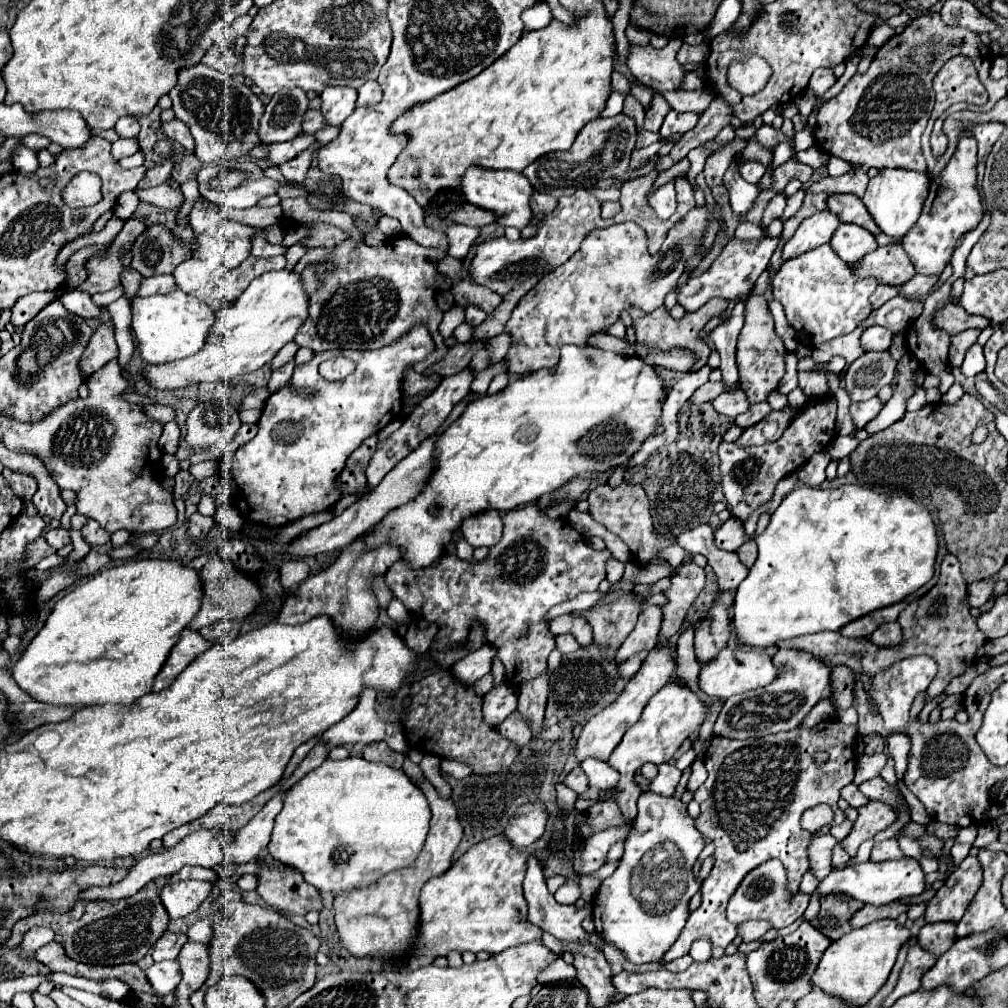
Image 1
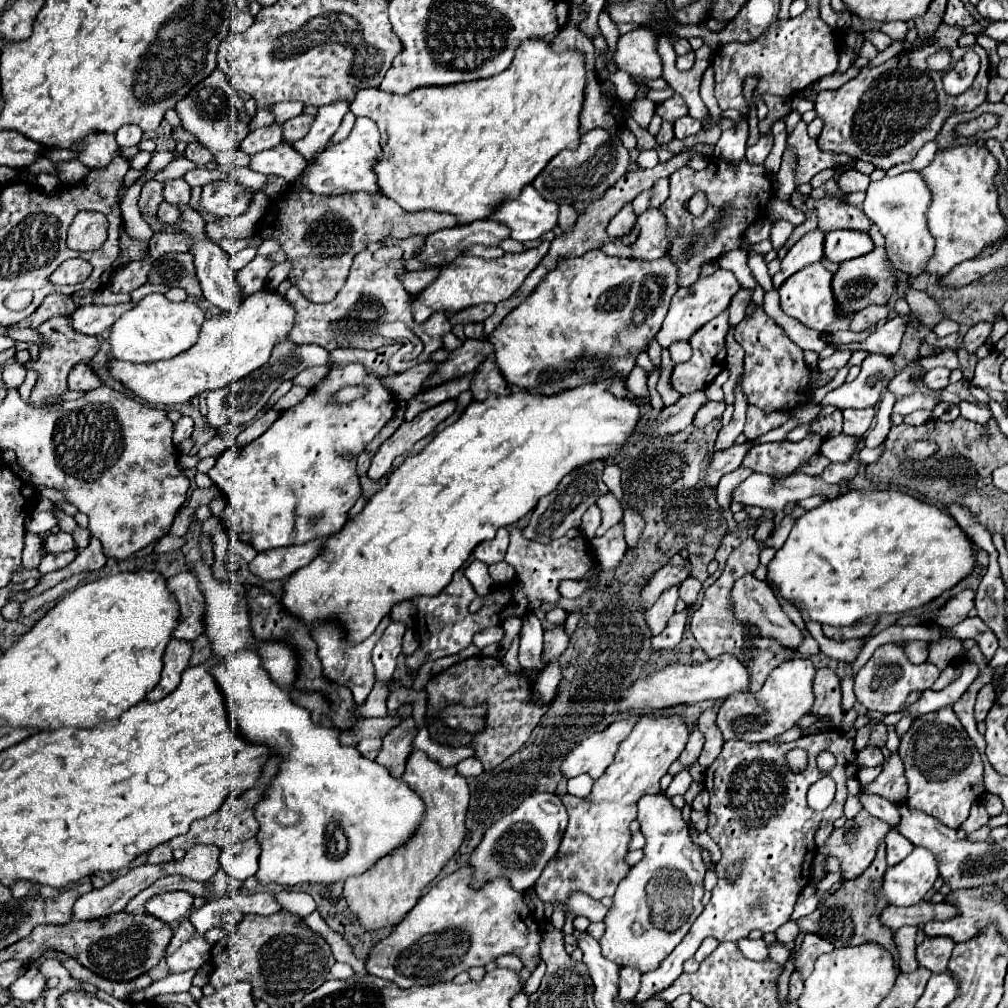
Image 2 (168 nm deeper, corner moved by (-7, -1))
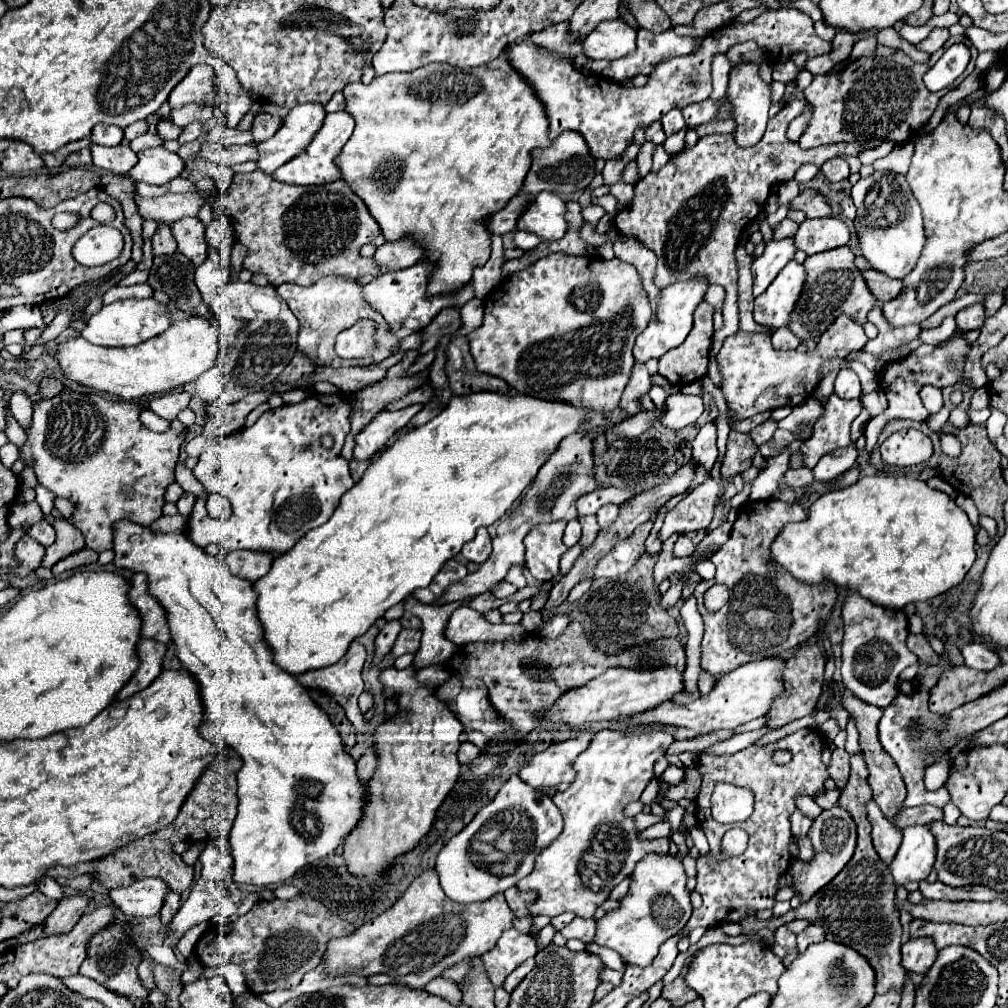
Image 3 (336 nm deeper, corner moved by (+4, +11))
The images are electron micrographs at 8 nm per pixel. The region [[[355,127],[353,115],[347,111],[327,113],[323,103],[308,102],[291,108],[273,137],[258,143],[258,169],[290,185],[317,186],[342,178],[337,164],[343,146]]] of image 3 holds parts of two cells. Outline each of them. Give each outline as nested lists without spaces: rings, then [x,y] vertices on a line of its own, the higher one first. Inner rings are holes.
[[[318,102],[302,103],[291,108],[277,133],[258,143],[258,169],[272,174],[279,166],[298,157],[313,141],[327,115],[323,103]]]
[[[337,111],[329,113],[325,117],[323,126],[316,132],[315,138],[298,157],[294,157],[286,164],[279,166],[275,173],[277,181],[282,181],[290,185],[317,186],[326,183],[334,183],[342,178],[341,169],[337,164],[343,146],[349,141],[355,127],[353,115],[347,111]]]

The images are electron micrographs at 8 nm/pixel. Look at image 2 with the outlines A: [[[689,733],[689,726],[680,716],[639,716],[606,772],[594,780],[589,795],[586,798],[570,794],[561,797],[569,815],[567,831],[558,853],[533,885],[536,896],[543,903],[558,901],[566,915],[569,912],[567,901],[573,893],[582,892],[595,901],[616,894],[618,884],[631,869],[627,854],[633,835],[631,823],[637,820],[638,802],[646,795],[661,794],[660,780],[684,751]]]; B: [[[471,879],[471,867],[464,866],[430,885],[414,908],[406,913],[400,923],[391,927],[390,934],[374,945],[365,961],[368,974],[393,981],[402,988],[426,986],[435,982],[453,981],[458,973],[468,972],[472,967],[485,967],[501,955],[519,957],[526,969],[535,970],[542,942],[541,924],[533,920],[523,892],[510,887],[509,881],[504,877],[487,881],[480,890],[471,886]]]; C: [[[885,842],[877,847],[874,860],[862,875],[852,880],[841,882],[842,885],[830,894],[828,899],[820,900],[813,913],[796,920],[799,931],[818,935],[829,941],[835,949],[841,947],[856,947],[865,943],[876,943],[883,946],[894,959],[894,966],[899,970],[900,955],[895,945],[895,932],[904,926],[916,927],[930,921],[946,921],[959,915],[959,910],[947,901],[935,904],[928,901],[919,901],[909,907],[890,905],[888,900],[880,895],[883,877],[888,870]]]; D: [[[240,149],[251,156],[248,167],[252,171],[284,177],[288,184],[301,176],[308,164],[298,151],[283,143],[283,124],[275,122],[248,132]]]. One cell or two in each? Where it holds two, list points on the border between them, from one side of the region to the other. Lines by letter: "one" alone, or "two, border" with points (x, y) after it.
A: one
B: one
C: two, border (889, 904), (881, 912), (879, 918), (883, 925), (889, 927), (894, 932)
D: two, border (282, 142), (266, 149), (250, 155)

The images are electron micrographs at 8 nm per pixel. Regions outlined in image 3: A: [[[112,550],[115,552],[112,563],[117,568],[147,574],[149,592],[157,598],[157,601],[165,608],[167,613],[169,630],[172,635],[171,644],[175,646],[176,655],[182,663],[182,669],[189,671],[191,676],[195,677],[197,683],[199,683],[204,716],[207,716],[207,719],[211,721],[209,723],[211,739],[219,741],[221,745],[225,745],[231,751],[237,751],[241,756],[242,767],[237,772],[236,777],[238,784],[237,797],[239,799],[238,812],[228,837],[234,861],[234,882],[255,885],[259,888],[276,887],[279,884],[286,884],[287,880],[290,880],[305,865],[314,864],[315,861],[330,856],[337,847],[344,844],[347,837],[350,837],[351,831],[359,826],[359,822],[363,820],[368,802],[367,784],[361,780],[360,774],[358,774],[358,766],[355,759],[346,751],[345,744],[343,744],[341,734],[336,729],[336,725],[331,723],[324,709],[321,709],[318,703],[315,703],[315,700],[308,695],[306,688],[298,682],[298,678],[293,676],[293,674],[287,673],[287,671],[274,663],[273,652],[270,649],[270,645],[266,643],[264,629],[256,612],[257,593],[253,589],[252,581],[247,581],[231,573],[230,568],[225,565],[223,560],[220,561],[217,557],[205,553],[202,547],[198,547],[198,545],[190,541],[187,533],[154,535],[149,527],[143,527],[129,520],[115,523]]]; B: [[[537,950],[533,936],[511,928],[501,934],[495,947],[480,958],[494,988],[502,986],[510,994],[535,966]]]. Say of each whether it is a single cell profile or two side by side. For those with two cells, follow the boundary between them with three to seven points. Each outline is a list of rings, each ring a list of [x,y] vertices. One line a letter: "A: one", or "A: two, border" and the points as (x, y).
A: one
B: two, border (533, 958), (527, 958), (516, 967), (504, 979), (502, 985)

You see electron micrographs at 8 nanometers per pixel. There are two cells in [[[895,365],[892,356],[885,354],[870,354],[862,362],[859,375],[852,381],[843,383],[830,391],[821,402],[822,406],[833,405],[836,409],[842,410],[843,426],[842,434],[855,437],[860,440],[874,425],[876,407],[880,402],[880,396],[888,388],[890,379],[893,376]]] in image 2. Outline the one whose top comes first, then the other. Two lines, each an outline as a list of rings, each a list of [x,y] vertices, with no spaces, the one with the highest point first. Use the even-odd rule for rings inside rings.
[[[870,354],[865,361],[862,362],[859,375],[852,381],[843,383],[830,391],[821,402],[822,406],[833,405],[836,409],[867,409],[876,408],[880,402],[880,396],[884,390],[888,388],[890,379],[893,376],[895,365],[892,356],[885,354]]]
[[[876,408],[843,409],[842,434],[860,440],[874,425]]]

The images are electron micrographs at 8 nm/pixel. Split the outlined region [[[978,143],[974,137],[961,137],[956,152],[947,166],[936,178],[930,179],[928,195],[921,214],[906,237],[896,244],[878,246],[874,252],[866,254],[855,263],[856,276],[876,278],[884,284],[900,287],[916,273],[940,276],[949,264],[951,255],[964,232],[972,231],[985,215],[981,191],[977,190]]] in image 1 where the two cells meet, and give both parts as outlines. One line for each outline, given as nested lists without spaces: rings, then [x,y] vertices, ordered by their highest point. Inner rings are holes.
[[[961,137],[956,152],[936,178],[930,179],[928,195],[921,214],[906,237],[899,240],[916,267],[916,273],[940,276],[949,264],[951,255],[964,232],[972,231],[985,215],[981,191],[977,190],[978,143],[974,137]]]
[[[901,243],[878,246],[854,265],[856,276],[876,278],[884,284],[900,287],[916,274],[909,255]]]

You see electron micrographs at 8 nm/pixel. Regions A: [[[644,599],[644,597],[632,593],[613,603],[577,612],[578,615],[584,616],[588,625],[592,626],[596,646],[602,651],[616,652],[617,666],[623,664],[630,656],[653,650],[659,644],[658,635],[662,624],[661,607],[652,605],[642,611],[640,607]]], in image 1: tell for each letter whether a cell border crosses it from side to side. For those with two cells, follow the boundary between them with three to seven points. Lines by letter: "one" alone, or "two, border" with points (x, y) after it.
A: two, border (642, 611), (638, 615), (635, 625), (616, 651)

